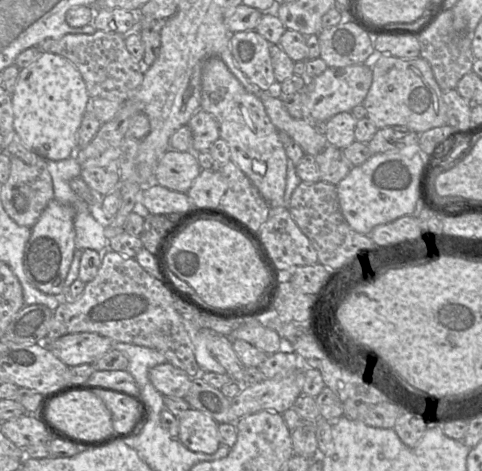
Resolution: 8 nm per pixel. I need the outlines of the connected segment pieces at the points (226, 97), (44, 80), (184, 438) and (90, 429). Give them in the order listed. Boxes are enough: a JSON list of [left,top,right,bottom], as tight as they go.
[[201,57,288,207],[12,52,91,161],[177,408,220,454],[43,392,113,439]]

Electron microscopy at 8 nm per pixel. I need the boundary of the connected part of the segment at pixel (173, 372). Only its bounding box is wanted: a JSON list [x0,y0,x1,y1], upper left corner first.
[149,362,192,398]

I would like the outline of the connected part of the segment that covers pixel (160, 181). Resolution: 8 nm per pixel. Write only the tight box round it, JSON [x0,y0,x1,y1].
[153,149,201,193]

